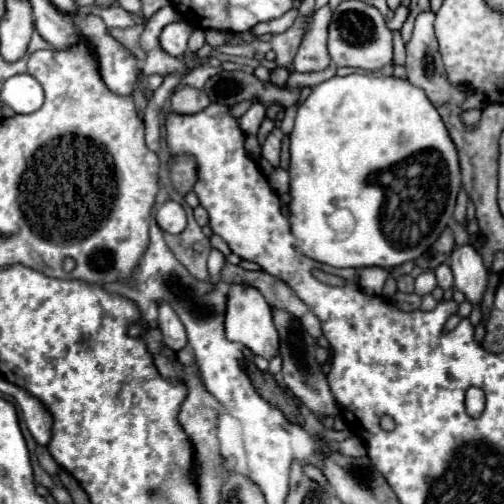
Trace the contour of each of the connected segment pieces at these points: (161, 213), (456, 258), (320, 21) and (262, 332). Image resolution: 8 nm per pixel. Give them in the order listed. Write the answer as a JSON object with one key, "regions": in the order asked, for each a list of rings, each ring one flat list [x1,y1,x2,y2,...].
{"regions":[[[167,200,165,204,161,204,157,214,155,214,155,218,157,218,157,224,169,234,183,232,185,224,187,224,185,210,181,208,179,202,173,202,173,200]],[[471,244,455,246,449,256,449,266,455,276,455,288,461,290,471,304,481,304,489,278,481,254]],[[323,6,317,8,307,24,303,40,299,44,295,56,295,72,321,72,325,70,331,60,327,52,327,26,331,20,331,8]],[[233,284,229,288,229,304,227,304,227,318,225,318,225,334,233,342,245,344,253,354,271,360,279,354,279,334,273,324,273,314,261,292,257,288,249,288,247,284]]]}

